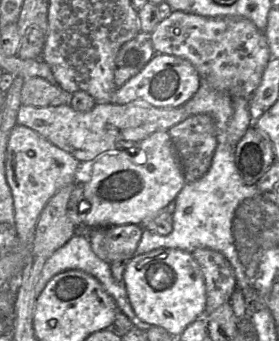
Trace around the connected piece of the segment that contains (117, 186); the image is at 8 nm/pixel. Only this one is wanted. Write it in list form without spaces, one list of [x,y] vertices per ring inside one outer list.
[[[158,131],[123,151],[107,152],[92,163],[91,178],[85,183],[85,199],[90,203],[82,223],[88,228],[107,228],[119,225],[141,225],[157,216],[175,200],[186,184],[181,163],[168,131]]]

